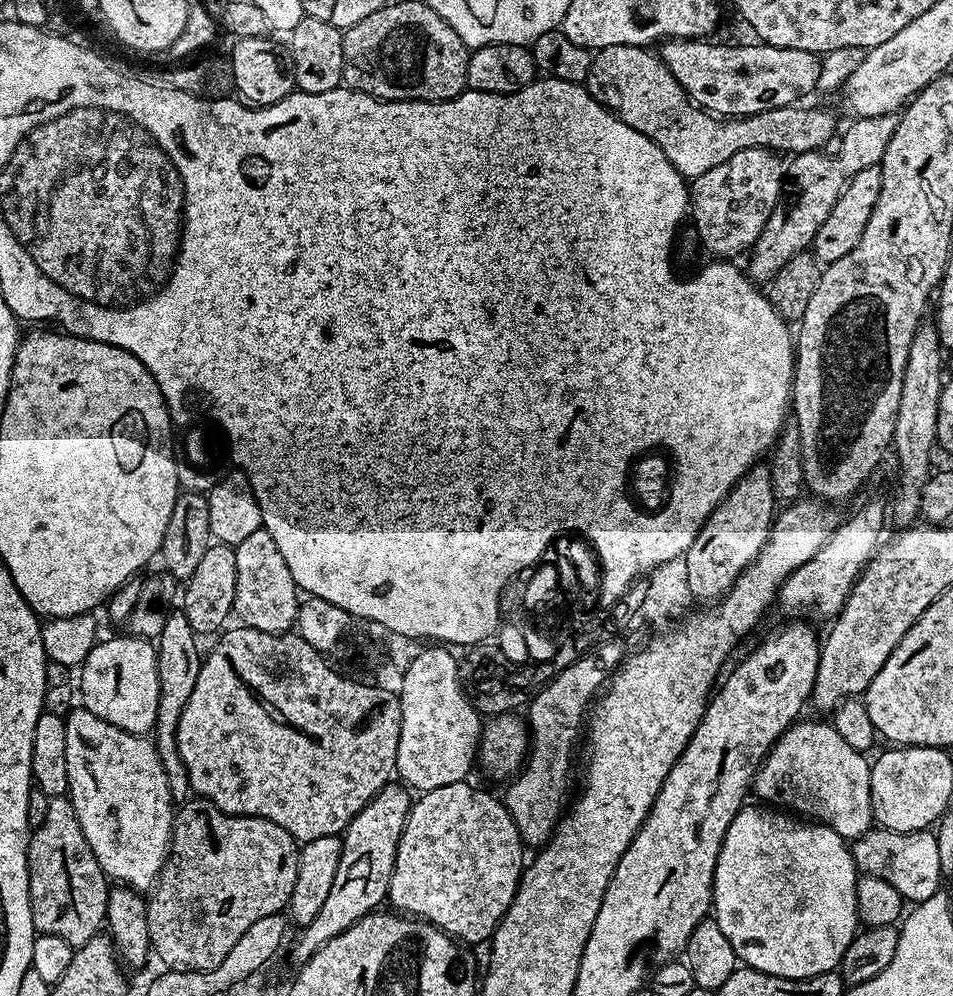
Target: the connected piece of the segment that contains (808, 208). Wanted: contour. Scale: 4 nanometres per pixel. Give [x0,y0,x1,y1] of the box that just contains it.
[747,116,897,285]

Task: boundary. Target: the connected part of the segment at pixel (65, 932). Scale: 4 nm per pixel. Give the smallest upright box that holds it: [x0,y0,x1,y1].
[28,797,110,949]

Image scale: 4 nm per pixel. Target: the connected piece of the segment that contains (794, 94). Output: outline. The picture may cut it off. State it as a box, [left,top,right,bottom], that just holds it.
[659,38,821,118]

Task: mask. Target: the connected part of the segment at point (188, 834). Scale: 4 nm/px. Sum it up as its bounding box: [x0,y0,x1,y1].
[148,798,298,972]

